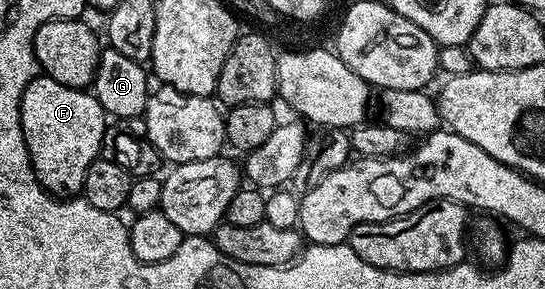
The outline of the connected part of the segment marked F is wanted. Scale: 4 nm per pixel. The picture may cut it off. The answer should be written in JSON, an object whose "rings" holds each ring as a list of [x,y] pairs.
{"rings":[[[47,76],[31,78],[24,86],[22,100],[20,101],[20,123],[28,149],[28,159],[36,173],[36,181],[48,191],[49,194],[58,198],[70,198],[79,195],[84,189],[86,180],[86,168],[94,159],[101,157],[100,145],[105,145],[104,121],[106,115],[102,104],[98,104],[96,95],[87,89],[79,90],[70,88],[66,84],[58,84],[58,80]]]}

